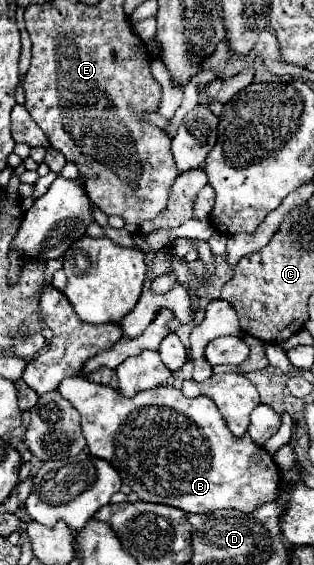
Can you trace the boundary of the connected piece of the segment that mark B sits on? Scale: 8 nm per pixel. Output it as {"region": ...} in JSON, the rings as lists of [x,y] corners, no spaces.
{"region":[[[67,377],[61,381],[59,385],[59,393],[63,399],[67,399],[79,413],[81,413],[81,427],[83,427],[83,437],[87,439],[87,445],[89,445],[89,451],[95,455],[95,457],[101,457],[105,461],[109,461],[121,475],[123,483],[131,487],[131,491],[135,491],[139,495],[141,501],[151,501],[151,503],[163,503],[163,505],[173,505],[173,507],[179,507],[187,513],[215,513],[215,511],[221,511],[221,509],[239,509],[243,513],[253,513],[257,507],[261,507],[263,503],[271,503],[277,499],[277,493],[279,493],[279,467],[275,465],[273,457],[261,449],[259,445],[255,445],[251,441],[251,437],[241,437],[239,441],[235,441],[235,437],[231,437],[231,431],[227,429],[227,423],[223,421],[217,405],[207,397],[185,397],[179,389],[171,387],[171,385],[159,385],[159,387],[153,387],[153,389],[147,389],[143,393],[137,393],[135,397],[131,399],[123,399],[121,393],[117,389],[111,389],[111,387],[105,387],[105,385],[95,385],[91,383],[87,377]]]}

